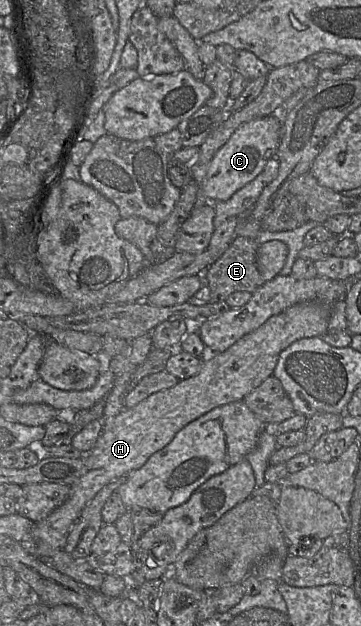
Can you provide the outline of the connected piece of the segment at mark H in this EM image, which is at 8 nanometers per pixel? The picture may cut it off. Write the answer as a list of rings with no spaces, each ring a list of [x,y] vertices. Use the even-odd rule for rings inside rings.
[[[304,302],[289,307],[272,316],[256,330],[246,334],[227,350],[209,353],[203,360],[200,371],[170,389],[154,393],[132,408],[123,408],[115,417],[103,424],[103,429],[93,449],[84,454],[82,475],[70,486],[69,498],[45,519],[35,523],[33,529],[32,553],[38,558],[48,558],[49,552],[63,550],[75,521],[89,501],[108,483],[125,477],[130,471],[142,467],[151,455],[168,445],[175,435],[187,424],[212,409],[231,402],[241,401],[273,374],[280,353],[293,342],[302,338],[321,337],[328,332],[331,309],[320,302]]]

